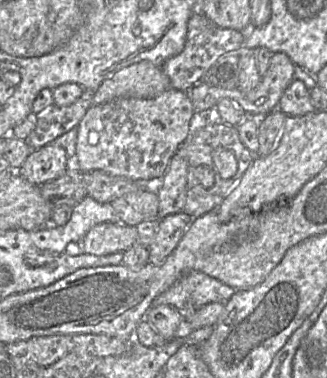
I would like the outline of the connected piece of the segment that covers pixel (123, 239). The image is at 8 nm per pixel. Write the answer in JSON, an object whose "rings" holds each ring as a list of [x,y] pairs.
{"rings":[[[102,222],[87,232],[83,239],[83,250],[99,256],[125,252],[137,243],[137,235],[136,226]]]}

